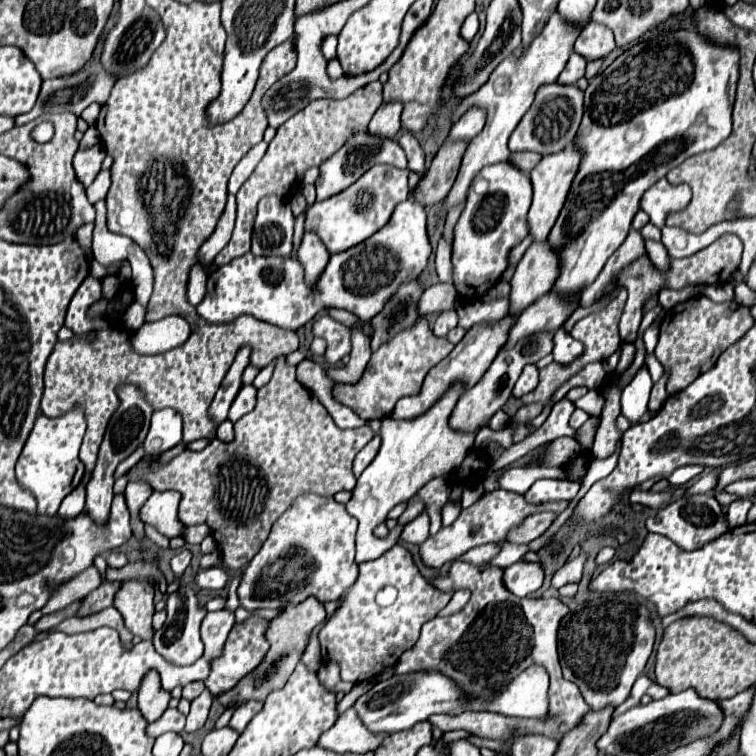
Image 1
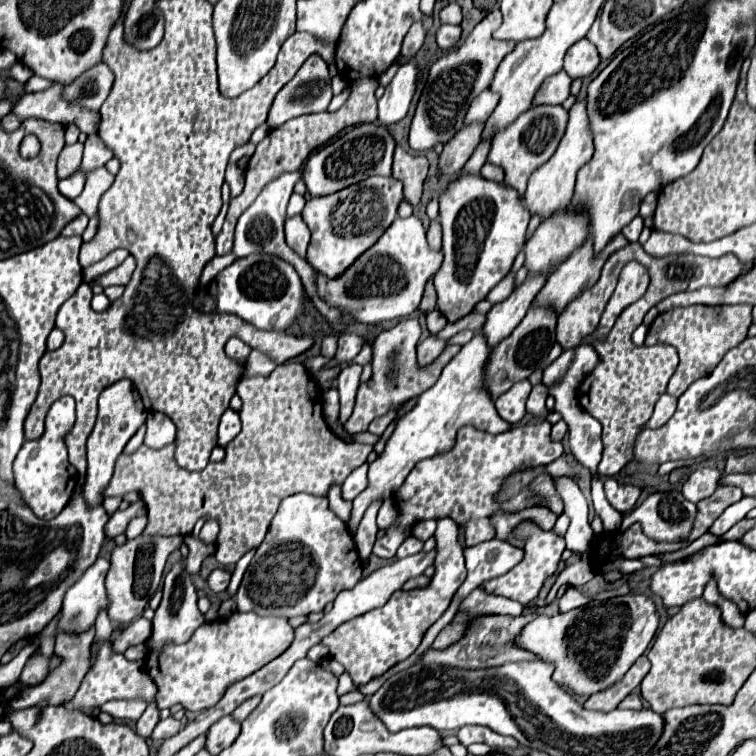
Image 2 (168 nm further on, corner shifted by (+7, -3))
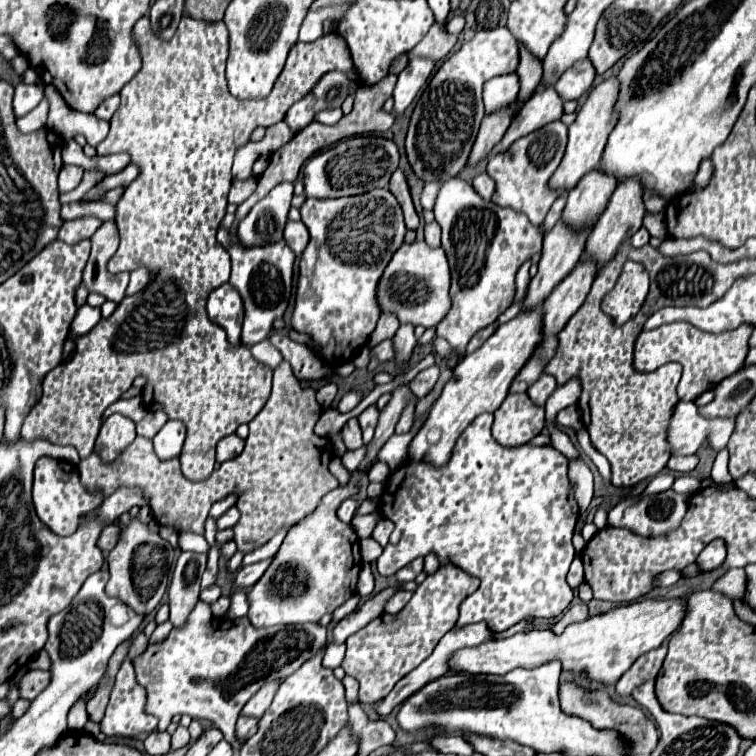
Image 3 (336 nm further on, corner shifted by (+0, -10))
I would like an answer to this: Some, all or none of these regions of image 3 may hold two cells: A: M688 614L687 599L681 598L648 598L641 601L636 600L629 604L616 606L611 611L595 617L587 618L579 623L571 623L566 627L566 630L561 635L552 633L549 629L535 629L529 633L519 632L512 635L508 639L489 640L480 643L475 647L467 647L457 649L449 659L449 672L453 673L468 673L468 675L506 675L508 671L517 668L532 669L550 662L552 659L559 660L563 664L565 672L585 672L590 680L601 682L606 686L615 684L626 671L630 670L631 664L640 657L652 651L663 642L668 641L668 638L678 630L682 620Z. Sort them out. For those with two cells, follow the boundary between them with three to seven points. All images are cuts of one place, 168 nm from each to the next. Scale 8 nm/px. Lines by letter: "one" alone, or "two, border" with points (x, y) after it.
A: one

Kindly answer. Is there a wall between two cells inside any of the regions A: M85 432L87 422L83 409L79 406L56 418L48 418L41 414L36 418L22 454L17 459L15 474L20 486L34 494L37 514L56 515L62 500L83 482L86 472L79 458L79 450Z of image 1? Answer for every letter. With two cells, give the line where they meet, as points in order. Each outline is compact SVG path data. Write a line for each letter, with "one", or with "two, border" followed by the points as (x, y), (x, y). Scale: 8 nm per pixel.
A: one

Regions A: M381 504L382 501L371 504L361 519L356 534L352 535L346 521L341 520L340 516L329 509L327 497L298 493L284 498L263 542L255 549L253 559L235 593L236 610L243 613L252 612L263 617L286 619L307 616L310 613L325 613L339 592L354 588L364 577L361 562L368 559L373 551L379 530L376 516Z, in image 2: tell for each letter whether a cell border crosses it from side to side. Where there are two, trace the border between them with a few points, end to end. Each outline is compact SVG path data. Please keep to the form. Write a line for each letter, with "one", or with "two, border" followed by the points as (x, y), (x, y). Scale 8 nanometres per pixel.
A: two, border (354, 535), (354, 546), (362, 560)

